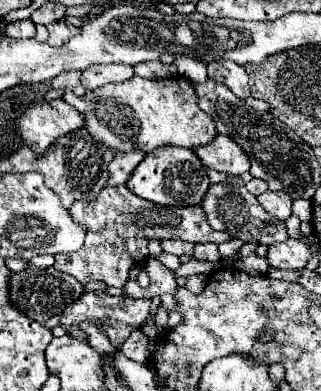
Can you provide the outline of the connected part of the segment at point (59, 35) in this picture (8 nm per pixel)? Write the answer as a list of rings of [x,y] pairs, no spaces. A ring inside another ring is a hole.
[[[61,19],[61,21],[57,21],[57,23],[51,23],[47,29],[49,29],[49,39],[47,39],[47,43],[53,45],[53,47],[65,45],[73,35],[79,33],[79,29],[73,27],[71,23],[67,23],[65,19]]]

